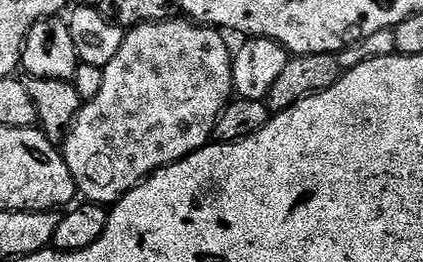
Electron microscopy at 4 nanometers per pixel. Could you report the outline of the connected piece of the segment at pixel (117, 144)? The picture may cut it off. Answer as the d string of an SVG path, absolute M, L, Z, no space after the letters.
M171 18L168 20L157 20L155 24L141 24L126 32L124 42L120 46L120 51L108 66L102 69L104 74L104 86L100 86L100 94L96 98L85 101L82 110L74 119L72 127L64 136L64 155L68 162L68 170L72 170L72 178L76 182L79 193L91 204L101 204L103 206L113 206L122 197L130 193L134 187L147 180L152 173L158 172L161 168L167 168L170 164L175 164L177 160L182 160L185 156L191 156L193 152L198 152L201 148L211 143L214 135L214 127L220 118L220 114L226 109L234 96L234 83L232 82L232 66L234 57L232 48L226 45L226 40L221 31L213 26L197 23L189 18Z

